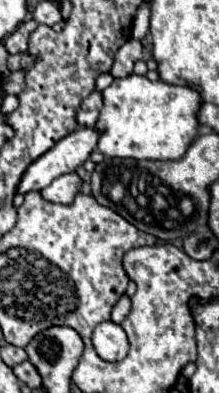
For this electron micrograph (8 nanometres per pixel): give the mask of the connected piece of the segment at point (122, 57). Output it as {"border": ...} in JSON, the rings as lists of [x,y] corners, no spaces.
{"border":[[[129,39],[117,53],[115,53],[115,63],[113,63],[113,73],[115,71],[133,71],[133,65],[141,59],[141,41]]]}

